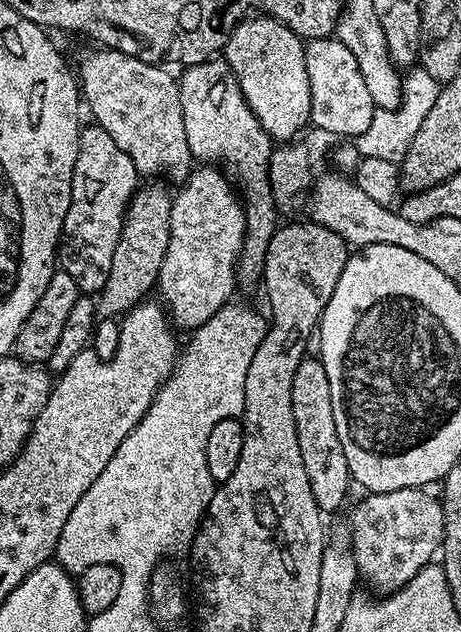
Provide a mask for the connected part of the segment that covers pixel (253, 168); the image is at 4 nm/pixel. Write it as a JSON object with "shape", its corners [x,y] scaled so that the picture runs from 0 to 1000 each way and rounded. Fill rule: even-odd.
{"shape":[[[458,90],[440,100],[410,101],[397,112],[403,114],[390,119],[386,139],[408,236],[432,259],[471,261],[497,278],[505,294],[521,299],[534,335],[534,367],[516,402],[512,441],[518,449],[566,449],[577,432],[581,388],[607,358],[586,299],[586,212],[568,203],[564,191],[555,191],[538,160],[529,160],[529,147],[488,92]]]}

